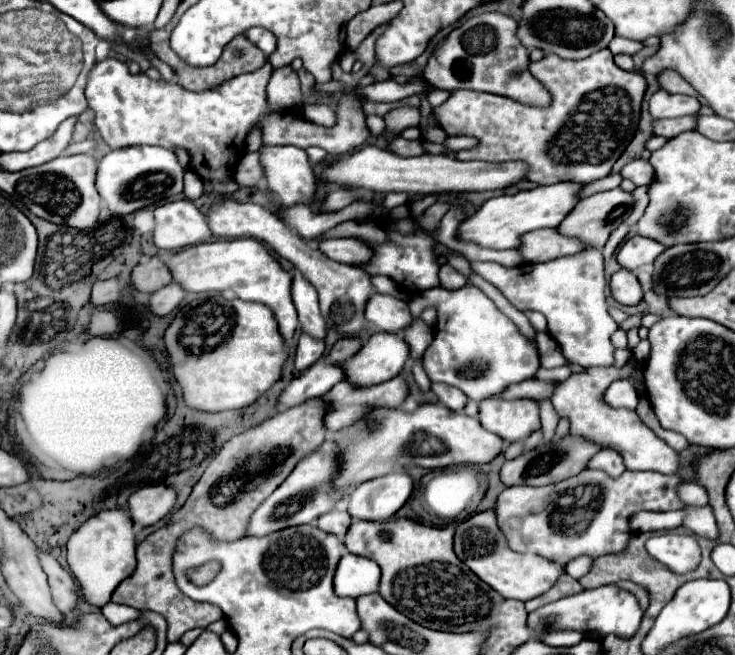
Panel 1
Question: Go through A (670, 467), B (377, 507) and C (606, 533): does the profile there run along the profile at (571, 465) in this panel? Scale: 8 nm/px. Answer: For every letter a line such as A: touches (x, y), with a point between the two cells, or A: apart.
A: touches (587, 438)
B: apart
C: touches (546, 484)

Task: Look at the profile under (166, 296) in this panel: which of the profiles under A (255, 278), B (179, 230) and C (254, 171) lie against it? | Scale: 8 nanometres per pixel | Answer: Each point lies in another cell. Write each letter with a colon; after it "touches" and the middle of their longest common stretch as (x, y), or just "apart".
A: touches (181, 285)
B: apart
C: apart

